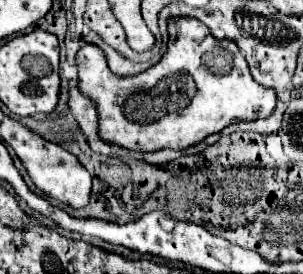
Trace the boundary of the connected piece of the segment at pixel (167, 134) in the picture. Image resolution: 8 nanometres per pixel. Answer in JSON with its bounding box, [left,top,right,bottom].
[76,17,276,151]

